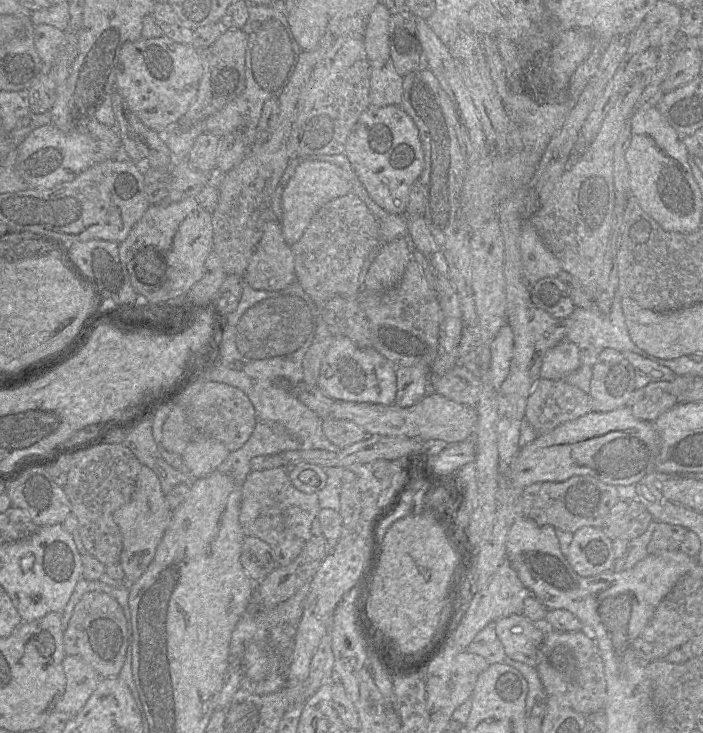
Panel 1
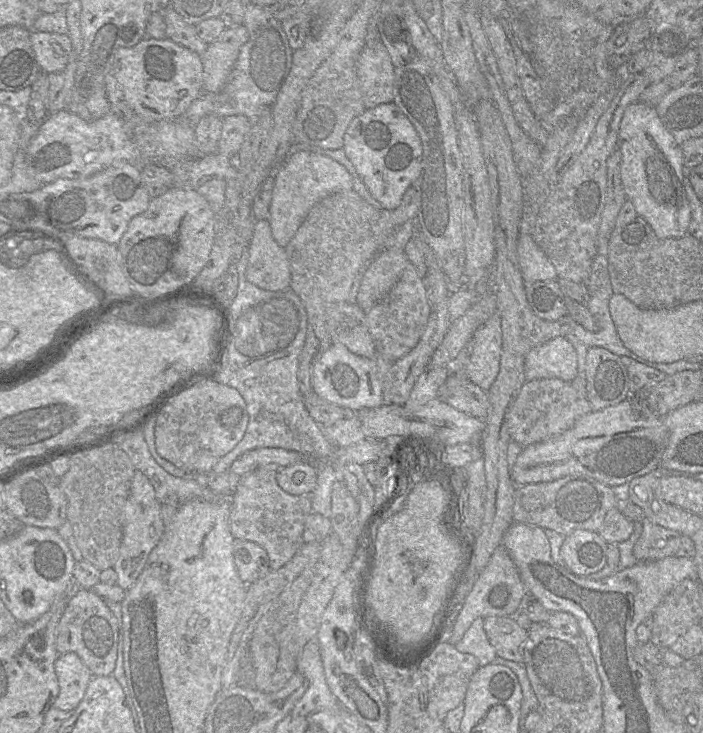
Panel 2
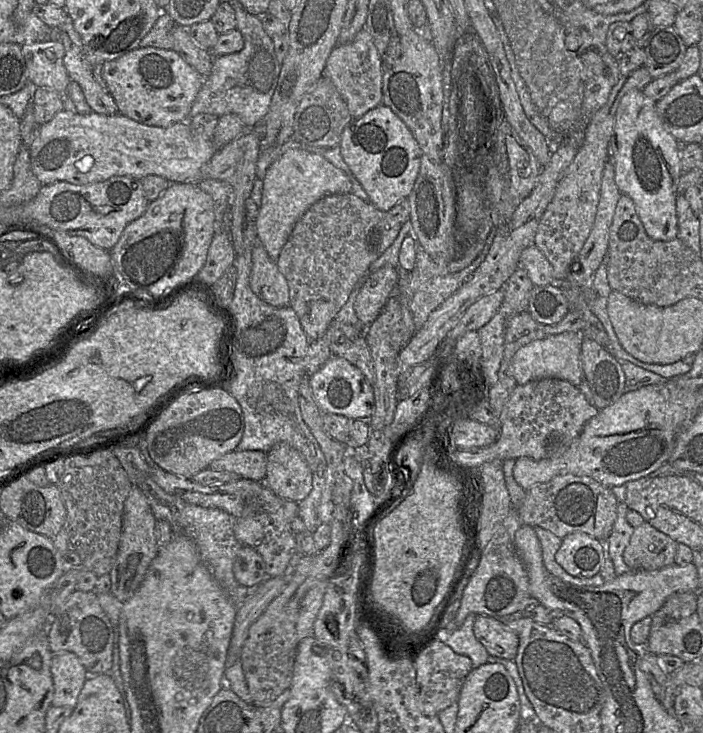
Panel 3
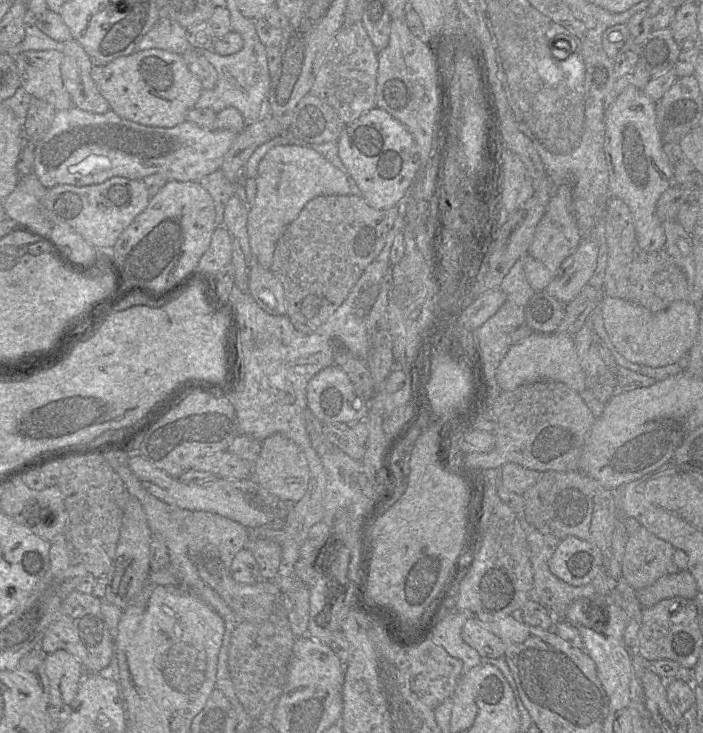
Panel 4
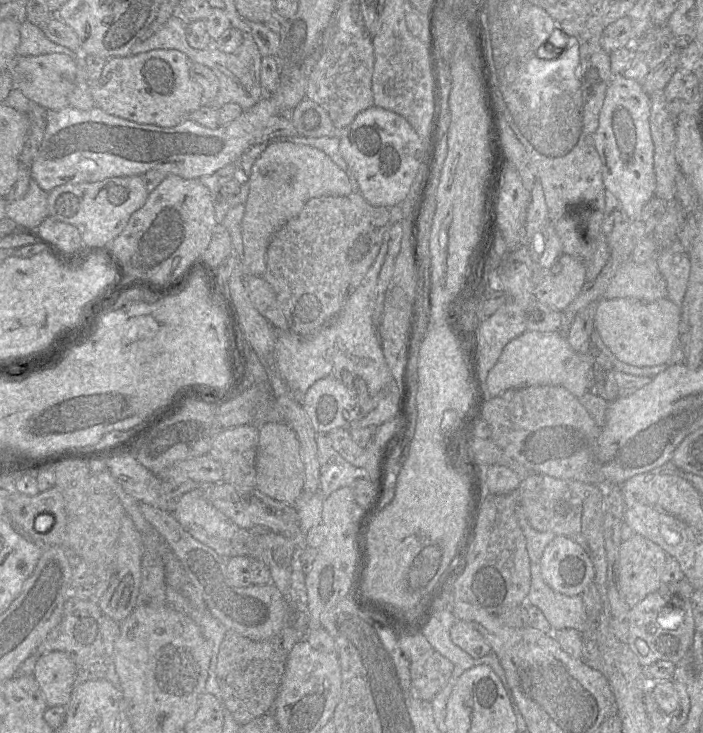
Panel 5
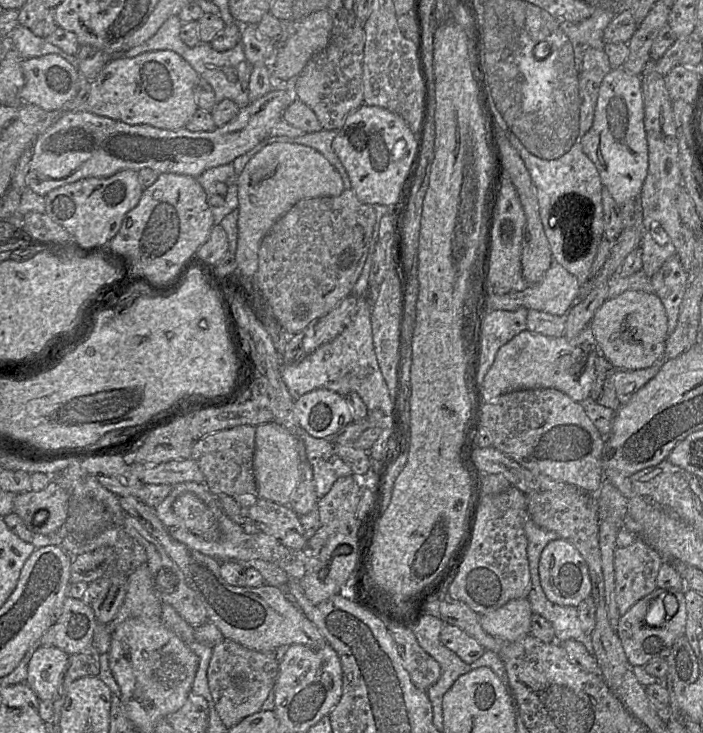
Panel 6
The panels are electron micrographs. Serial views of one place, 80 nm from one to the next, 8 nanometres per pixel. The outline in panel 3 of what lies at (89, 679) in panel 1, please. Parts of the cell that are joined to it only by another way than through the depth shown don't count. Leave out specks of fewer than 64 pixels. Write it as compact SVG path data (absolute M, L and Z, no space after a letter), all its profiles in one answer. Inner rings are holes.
M59 652L53 654L50 670L54 686L51 706L74 708L89 677L86 668L74 653Z

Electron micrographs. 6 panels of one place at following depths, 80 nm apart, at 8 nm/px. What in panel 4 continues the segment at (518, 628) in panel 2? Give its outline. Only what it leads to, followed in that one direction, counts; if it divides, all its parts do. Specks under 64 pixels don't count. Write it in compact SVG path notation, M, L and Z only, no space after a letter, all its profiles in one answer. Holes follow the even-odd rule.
M469 618L463 625L461 637L474 648L481 657L501 658L504 655L504 644L501 639L480 625L476 619Z

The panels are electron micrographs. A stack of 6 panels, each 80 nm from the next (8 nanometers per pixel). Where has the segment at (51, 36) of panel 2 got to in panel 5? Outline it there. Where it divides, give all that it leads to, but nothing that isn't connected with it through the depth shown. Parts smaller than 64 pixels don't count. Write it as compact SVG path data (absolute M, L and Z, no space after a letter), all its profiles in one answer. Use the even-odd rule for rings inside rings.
M63 53L17 57L9 67L13 88L19 89L31 102L49 111L59 111L70 105L69 94L76 77L75 59Z

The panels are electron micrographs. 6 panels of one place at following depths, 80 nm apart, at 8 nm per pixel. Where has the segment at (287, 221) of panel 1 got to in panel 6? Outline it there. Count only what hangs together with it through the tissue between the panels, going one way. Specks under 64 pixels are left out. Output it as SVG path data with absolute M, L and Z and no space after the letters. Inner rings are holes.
M272 143L257 152L236 176L238 196L238 239L235 252L237 271L251 280L258 268L258 251L264 236L275 222L295 203L305 198L334 197L344 191L339 172L317 150L309 146L291 143Z

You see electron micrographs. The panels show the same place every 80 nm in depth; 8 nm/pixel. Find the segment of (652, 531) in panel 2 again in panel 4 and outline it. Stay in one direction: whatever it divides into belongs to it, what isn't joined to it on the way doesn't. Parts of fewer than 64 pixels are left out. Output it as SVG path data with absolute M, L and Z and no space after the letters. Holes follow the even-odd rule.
M643 526L628 535L621 561L621 578L634 590L643 589L668 573L675 548Z

